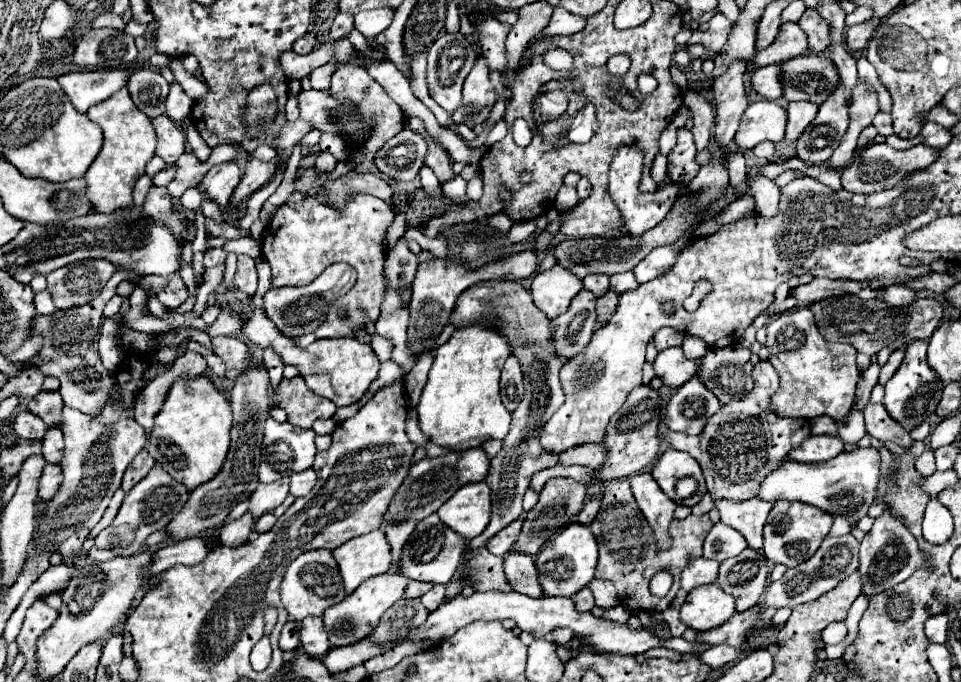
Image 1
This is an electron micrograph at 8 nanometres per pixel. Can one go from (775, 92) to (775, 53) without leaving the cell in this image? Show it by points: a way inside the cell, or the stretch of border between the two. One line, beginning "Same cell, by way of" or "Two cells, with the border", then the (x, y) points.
Two cells, with the border (751, 76), (751, 74), (753, 74), (753, 72), (757, 68), (767, 67), (768, 65), (773, 65), (774, 63), (783, 62)

